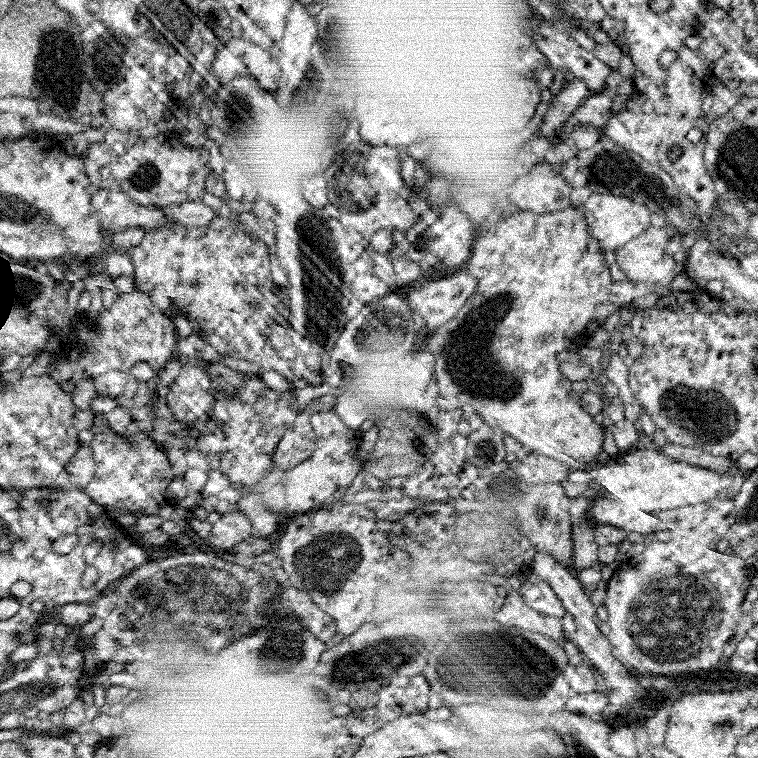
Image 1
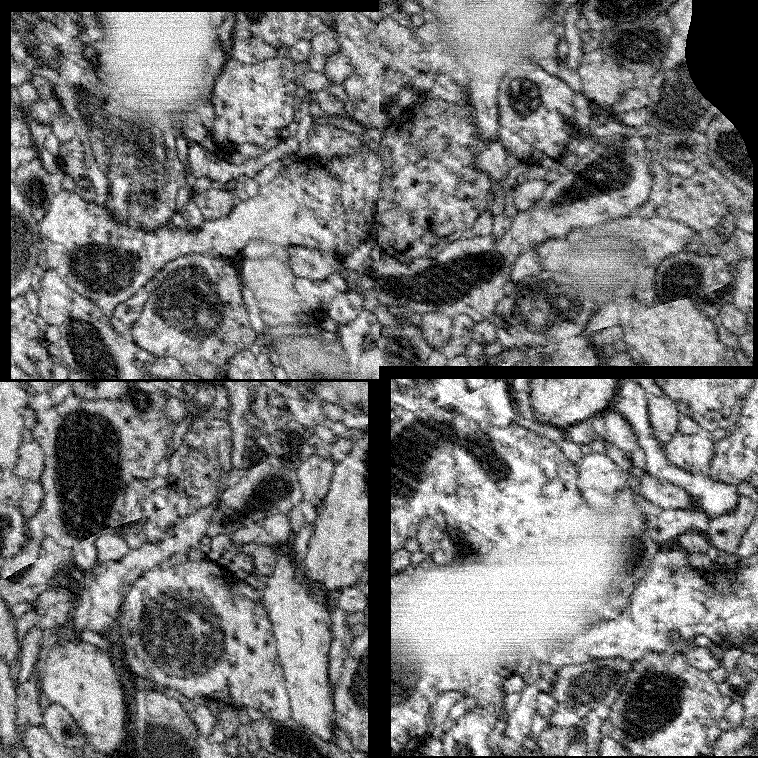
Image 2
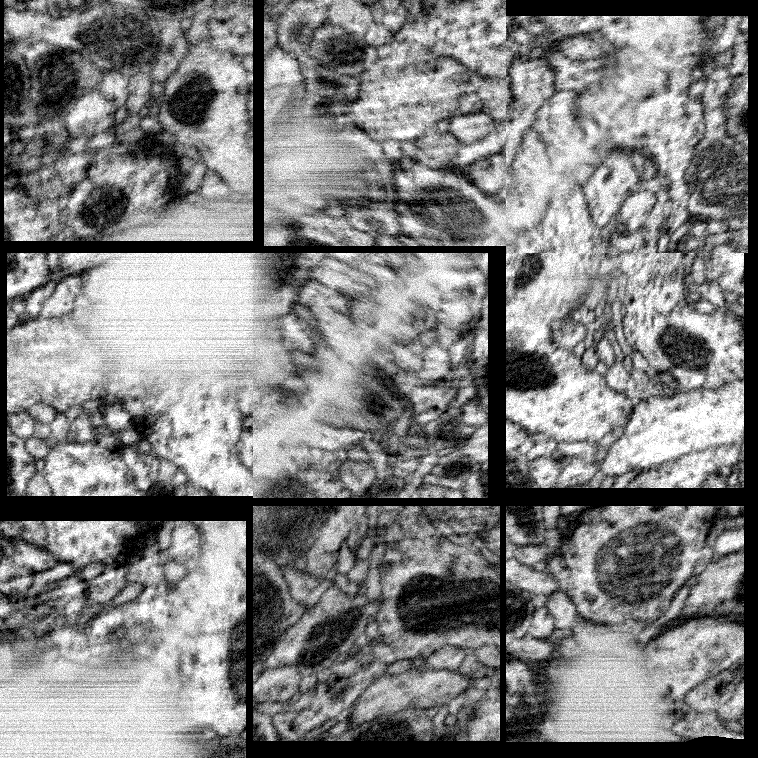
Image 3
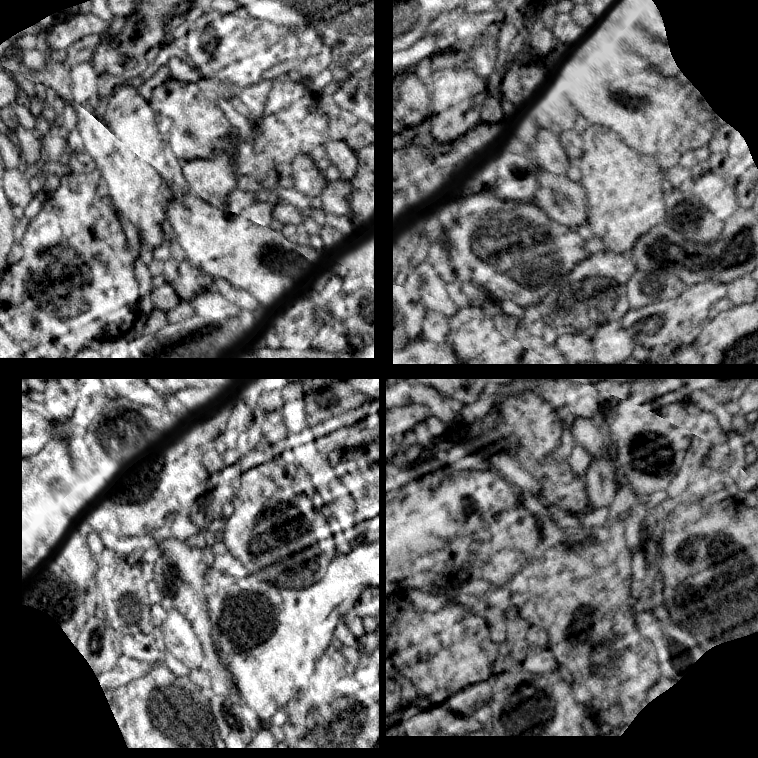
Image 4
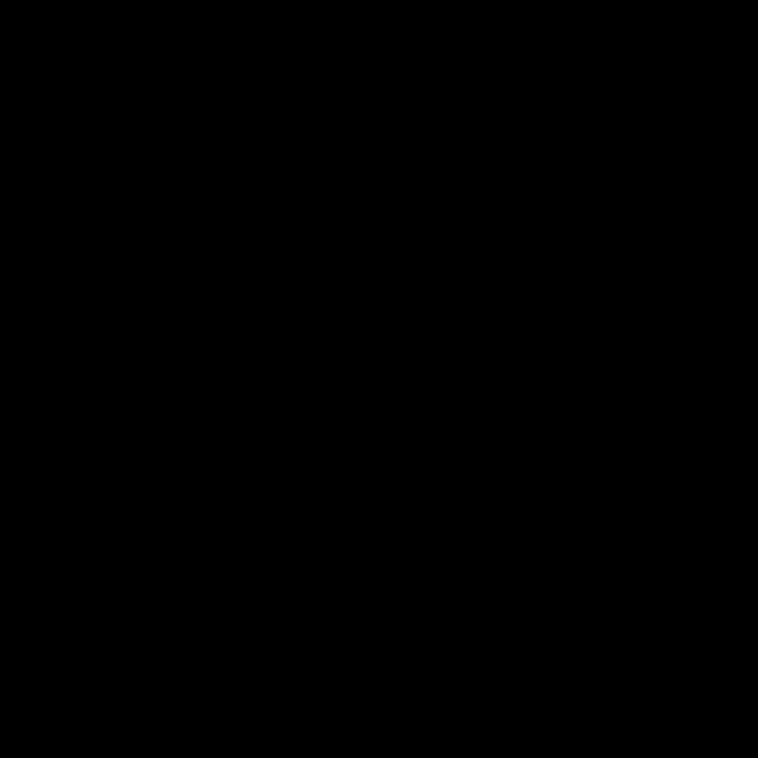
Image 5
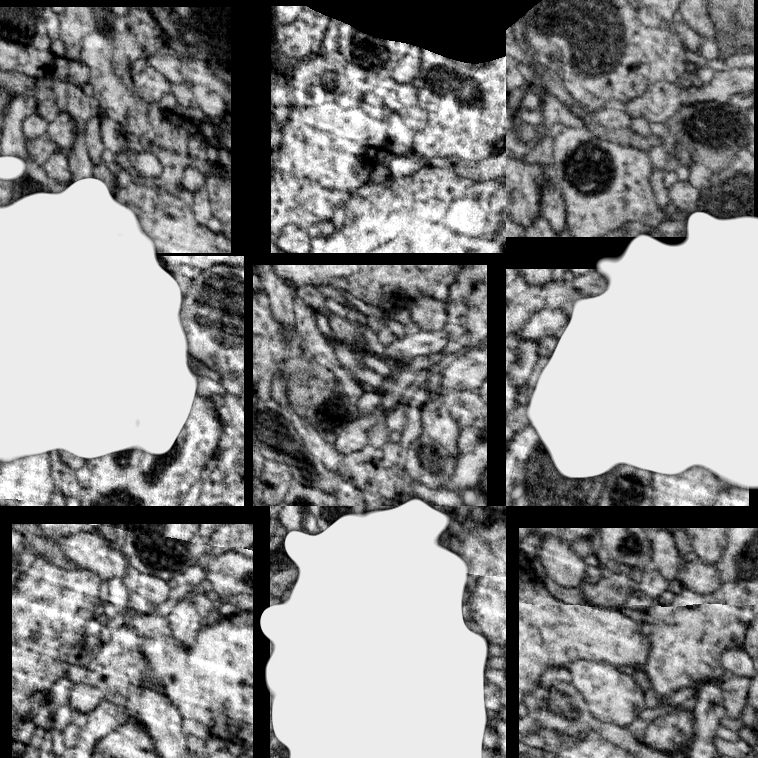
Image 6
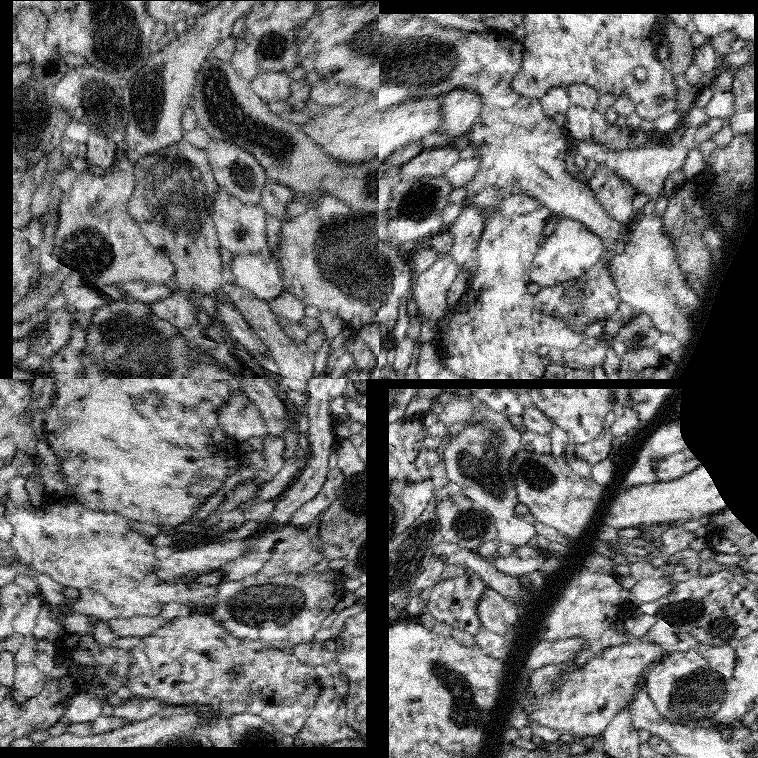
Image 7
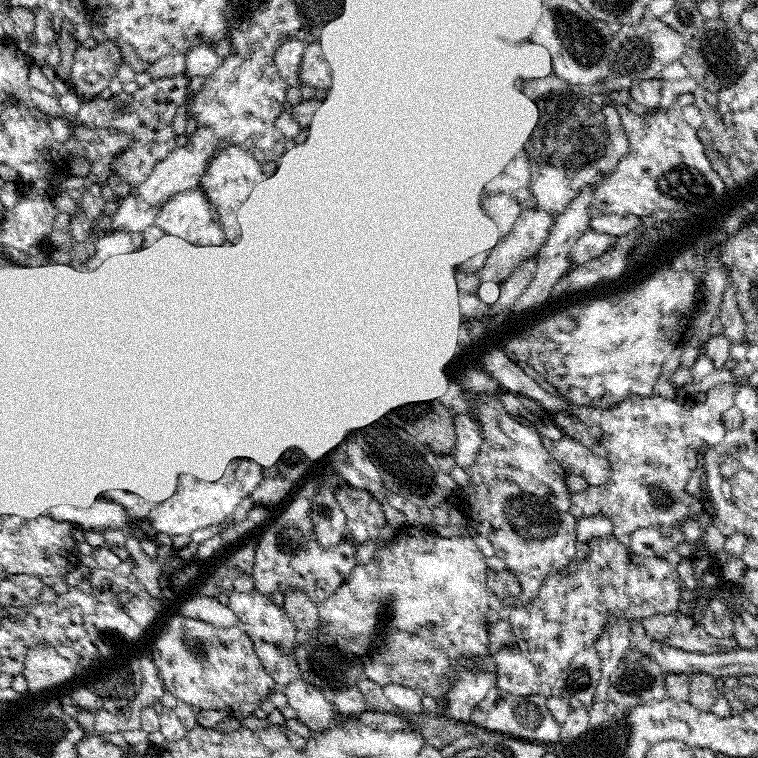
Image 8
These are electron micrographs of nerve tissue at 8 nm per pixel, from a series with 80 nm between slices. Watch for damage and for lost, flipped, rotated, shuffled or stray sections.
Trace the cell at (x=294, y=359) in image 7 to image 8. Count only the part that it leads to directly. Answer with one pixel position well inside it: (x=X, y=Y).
(x=530, y=230)

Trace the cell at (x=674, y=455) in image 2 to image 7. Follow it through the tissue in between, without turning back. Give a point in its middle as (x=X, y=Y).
(x=463, y=109)

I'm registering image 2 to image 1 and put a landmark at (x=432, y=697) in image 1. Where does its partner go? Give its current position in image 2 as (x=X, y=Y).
(x=44, y=413)

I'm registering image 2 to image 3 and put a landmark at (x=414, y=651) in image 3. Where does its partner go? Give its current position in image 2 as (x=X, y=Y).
(x=43, y=426)

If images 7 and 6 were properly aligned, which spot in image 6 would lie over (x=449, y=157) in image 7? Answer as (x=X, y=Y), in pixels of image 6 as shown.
(x=669, y=574)

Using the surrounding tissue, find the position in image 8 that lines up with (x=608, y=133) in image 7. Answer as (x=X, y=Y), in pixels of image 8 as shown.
(x=146, y=108)

